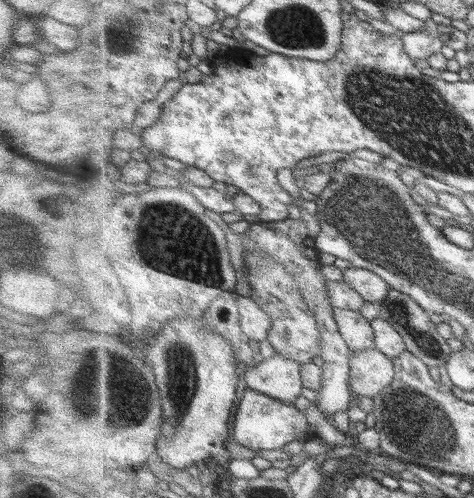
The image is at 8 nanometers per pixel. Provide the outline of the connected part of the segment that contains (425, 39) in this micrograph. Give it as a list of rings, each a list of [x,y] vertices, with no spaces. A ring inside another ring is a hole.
[[[433,19],[427,20],[424,29],[418,32],[405,33],[403,36],[404,48],[415,60],[429,60],[431,56],[441,53],[446,42],[440,35],[440,25]]]

